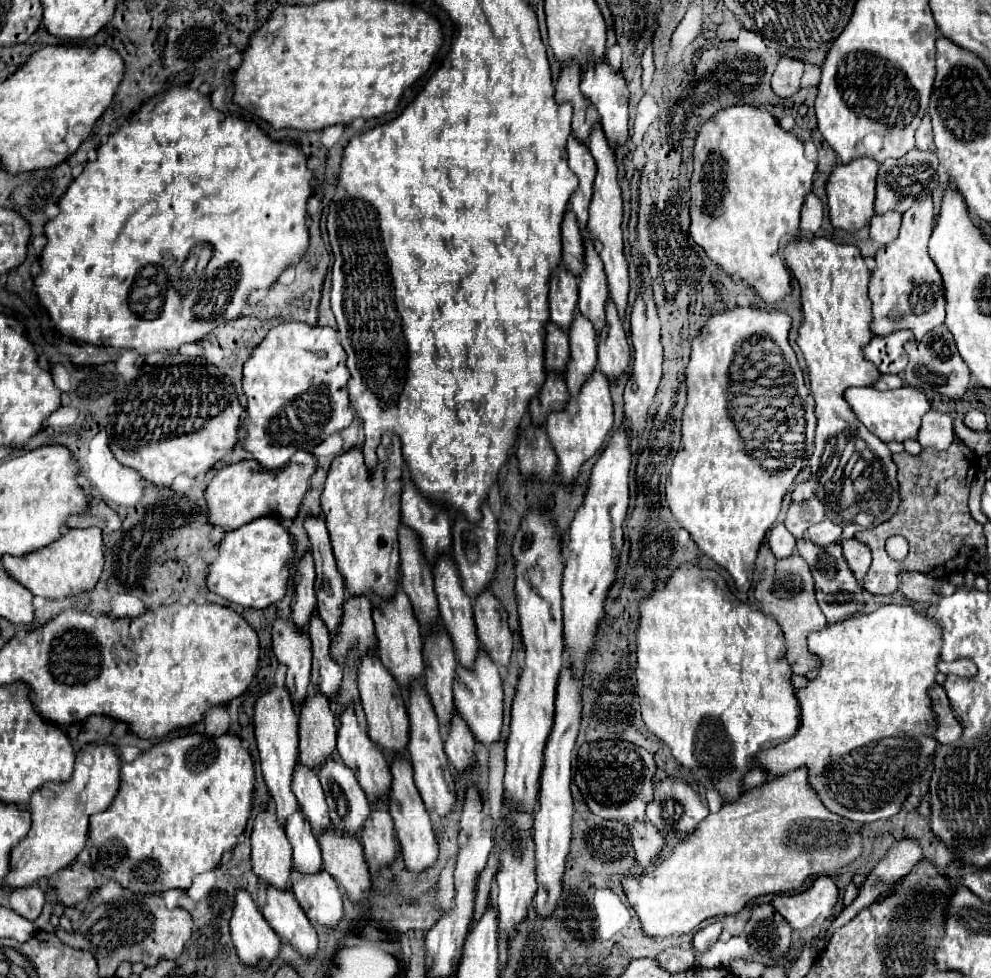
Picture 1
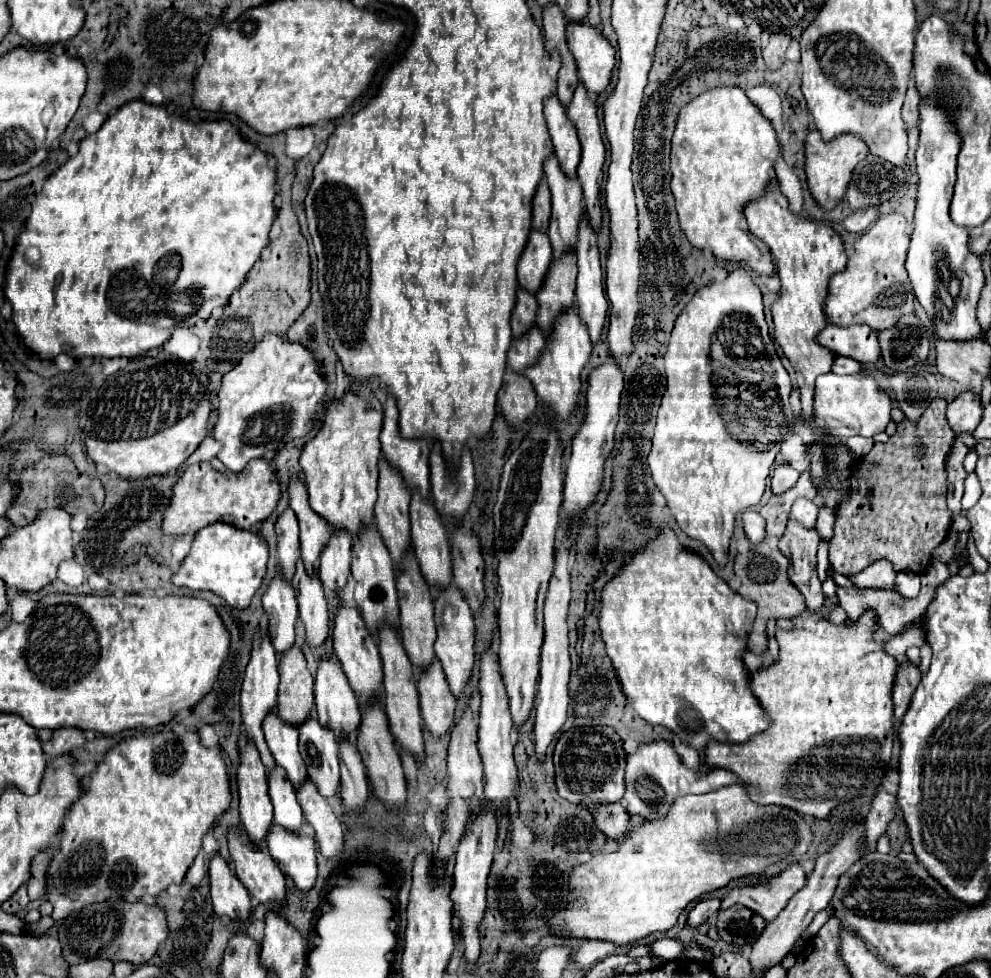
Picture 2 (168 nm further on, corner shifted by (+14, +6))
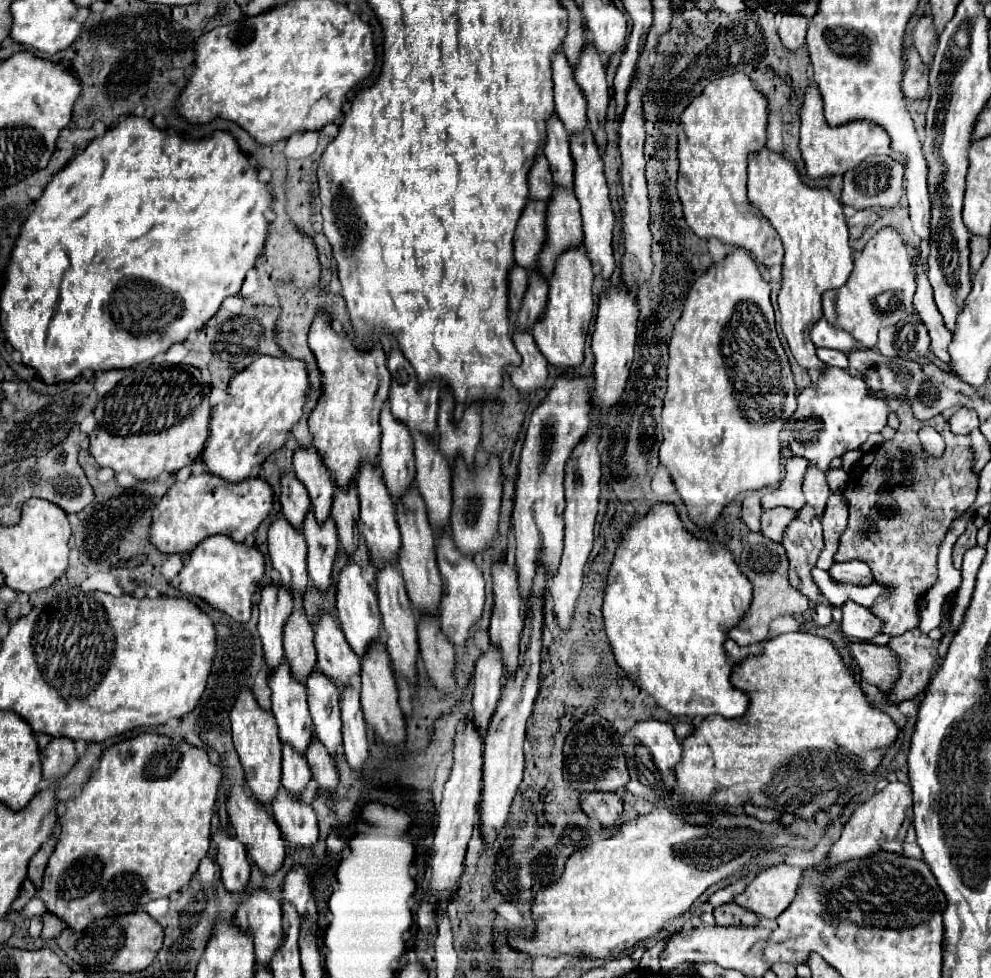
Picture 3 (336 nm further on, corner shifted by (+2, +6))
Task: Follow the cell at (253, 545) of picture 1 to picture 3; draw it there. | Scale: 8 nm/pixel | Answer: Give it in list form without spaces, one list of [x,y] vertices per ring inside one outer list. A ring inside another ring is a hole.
[[[224,535],[208,537],[192,553],[182,571],[170,581],[174,589],[196,595],[210,607],[230,615],[236,621],[248,621],[252,609],[252,595],[264,575],[264,555],[256,547],[236,543]]]

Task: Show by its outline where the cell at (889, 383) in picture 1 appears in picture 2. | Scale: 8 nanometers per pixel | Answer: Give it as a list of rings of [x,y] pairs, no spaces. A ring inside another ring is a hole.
[[[836,357],[832,373],[836,373],[836,375],[856,375],[856,373],[860,373],[860,369],[864,369],[864,365],[860,365],[856,359]]]

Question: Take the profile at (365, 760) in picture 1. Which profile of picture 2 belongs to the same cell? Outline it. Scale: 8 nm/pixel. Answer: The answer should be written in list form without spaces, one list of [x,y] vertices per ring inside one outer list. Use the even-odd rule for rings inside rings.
[[[336,659],[320,661],[314,681],[314,695],[318,721],[324,723],[326,729],[336,731],[338,741],[356,735],[356,725],[360,725],[362,717],[358,697],[350,689]]]

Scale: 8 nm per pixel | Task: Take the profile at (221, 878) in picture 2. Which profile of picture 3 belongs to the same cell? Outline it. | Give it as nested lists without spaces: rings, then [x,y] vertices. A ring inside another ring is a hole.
[[[218,829],[212,833],[212,841],[218,847],[216,861],[222,869],[224,887],[232,893],[240,893],[250,877],[250,863],[246,857],[244,845],[234,839],[234,835],[226,829]]]

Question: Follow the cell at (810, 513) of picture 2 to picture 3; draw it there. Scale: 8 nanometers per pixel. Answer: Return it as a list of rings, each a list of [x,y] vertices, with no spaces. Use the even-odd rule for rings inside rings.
[[[810,465],[808,473],[804,477],[804,495],[808,499],[808,505],[814,507],[816,515],[820,517],[824,513],[824,505],[830,495],[830,487],[826,481],[826,473],[816,469],[816,465]]]

